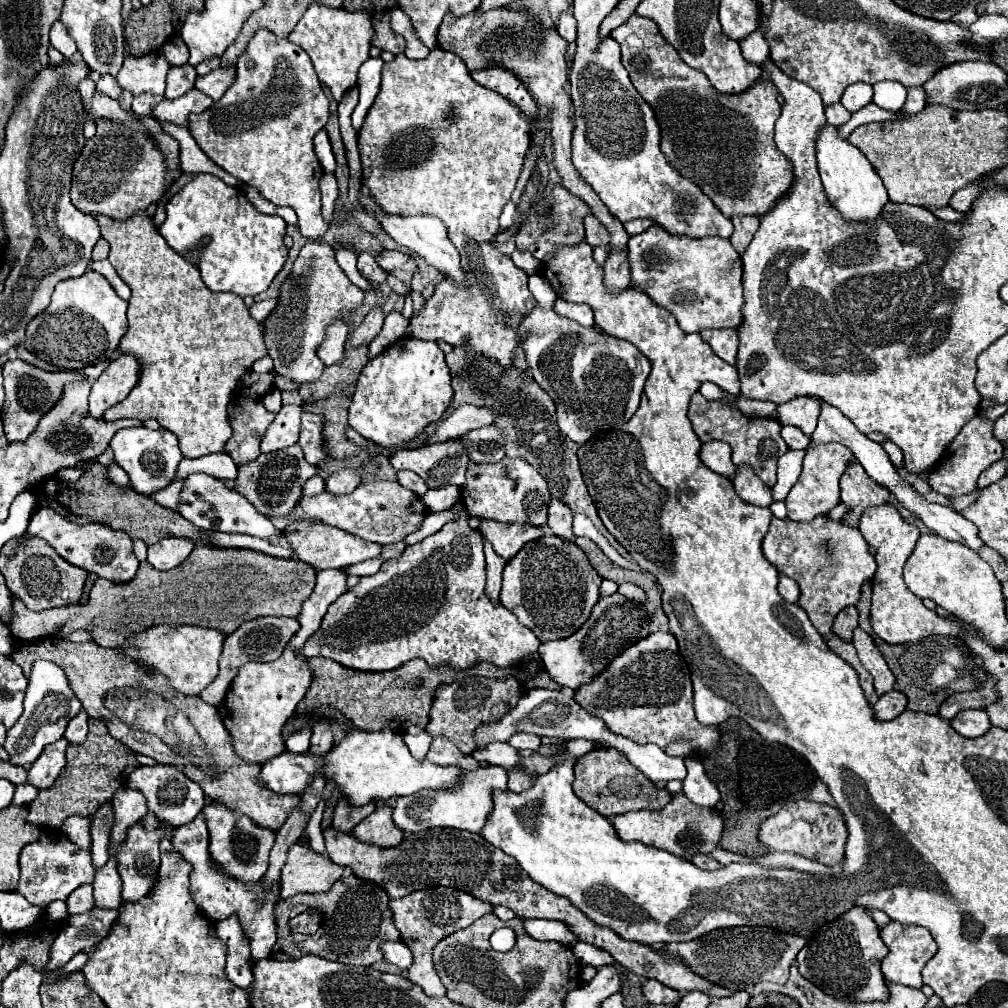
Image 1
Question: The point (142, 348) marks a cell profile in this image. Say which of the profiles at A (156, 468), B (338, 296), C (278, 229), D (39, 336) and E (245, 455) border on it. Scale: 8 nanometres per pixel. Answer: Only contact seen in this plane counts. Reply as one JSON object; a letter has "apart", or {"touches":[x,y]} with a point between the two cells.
{"A":{"touches":[177,439]},"B":{"touches":[264,339]},"C":{"touches":[216,291]},"D":{"touches":[128,324]},"E":{"touches":[230,424]}}

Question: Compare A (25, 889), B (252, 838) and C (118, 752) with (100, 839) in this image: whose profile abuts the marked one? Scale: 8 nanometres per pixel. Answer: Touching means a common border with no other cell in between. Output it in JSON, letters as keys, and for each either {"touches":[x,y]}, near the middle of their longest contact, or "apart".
{"A":{"touches":[91,859]},"B":"apart","C":{"touches":[99,807]}}

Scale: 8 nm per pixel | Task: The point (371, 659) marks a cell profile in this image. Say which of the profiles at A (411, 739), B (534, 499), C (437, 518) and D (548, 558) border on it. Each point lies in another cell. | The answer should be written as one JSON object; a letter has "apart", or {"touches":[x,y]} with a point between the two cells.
{"A":"apart","B":{"touches":[464,508]},"C":{"touches":[437,531]},"D":{"touches":[520,621]}}

